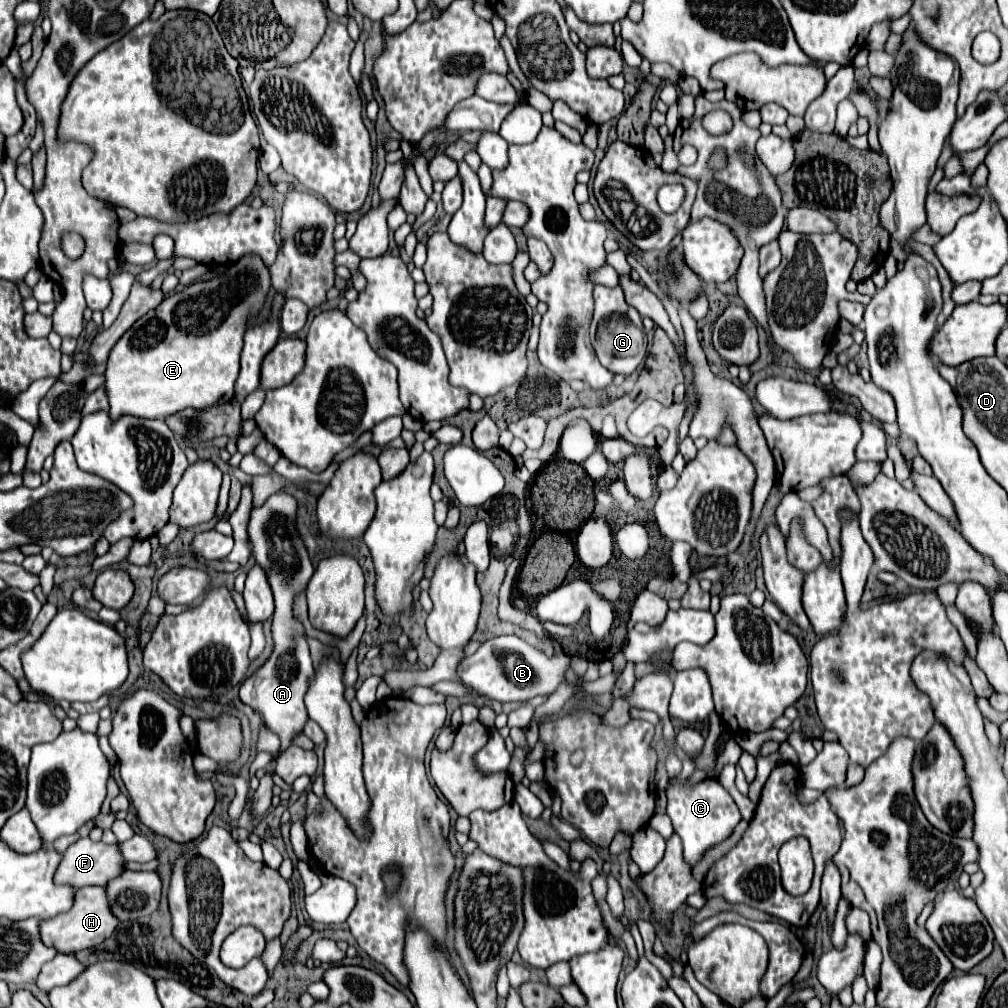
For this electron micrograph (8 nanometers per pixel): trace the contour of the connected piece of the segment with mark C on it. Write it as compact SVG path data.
M706 778L696 784L688 784L686 780L672 780L666 788L666 798L666 814L674 824L674 832L682 838L686 862L692 866L700 860L704 850L728 838L734 826L740 822L740 810L736 802L716 778Z

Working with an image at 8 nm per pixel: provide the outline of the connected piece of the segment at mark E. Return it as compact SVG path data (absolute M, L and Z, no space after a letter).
M244 254L238 262L230 264L222 274L212 276L210 280L200 280L194 282L190 286L186 286L180 292L174 292L170 296L166 296L160 306L156 306L154 310L150 310L146 316L138 318L136 324L120 338L120 342L116 342L116 346L112 348L112 354L106 362L106 392L108 392L108 400L110 400L110 416L116 420L122 414L132 414L132 416L140 416L140 418L166 418L172 412L184 410L184 408L204 408L204 406L212 406L218 404L220 400L228 402L232 398L234 392L234 382L238 378L238 370L240 370L240 352L242 352L242 342L244 342L244 334L248 328L248 322L252 318L256 318L266 302L266 296L270 292L272 284L270 284L270 268L264 264L264 260L258 254Z

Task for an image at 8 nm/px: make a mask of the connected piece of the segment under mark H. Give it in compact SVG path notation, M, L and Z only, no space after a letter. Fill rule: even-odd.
M86 886L76 892L76 902L70 912L58 914L56 918L50 918L48 922L40 922L40 934L48 946L54 946L58 952L74 954L84 948L96 948L102 944L106 938L110 938L120 920L114 916L108 904L108 894L104 886Z

